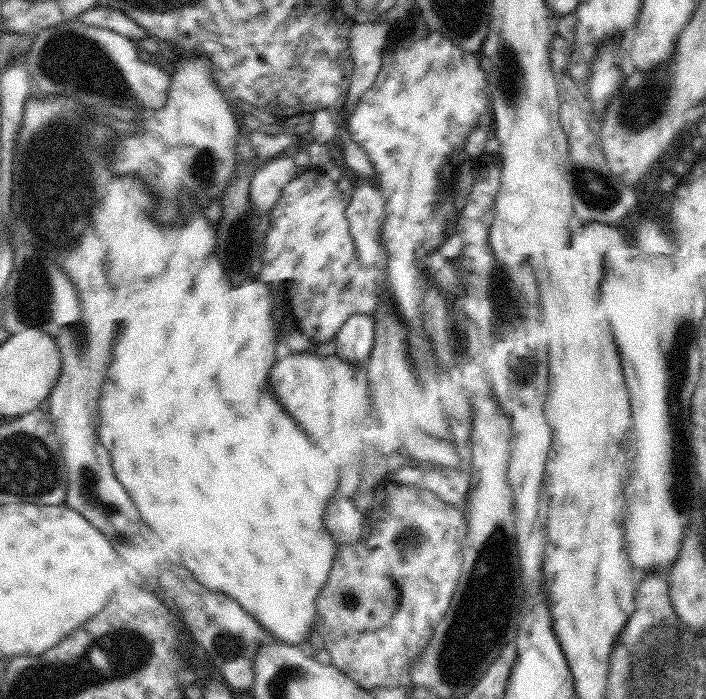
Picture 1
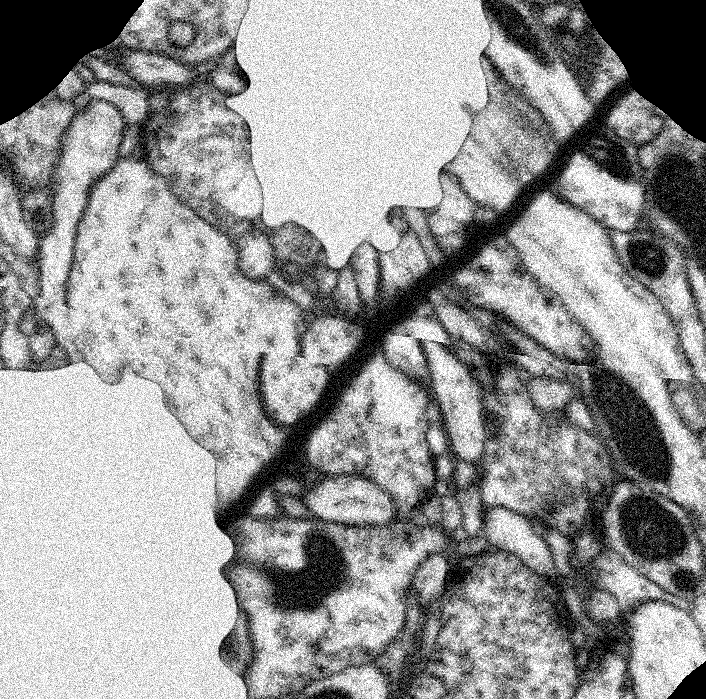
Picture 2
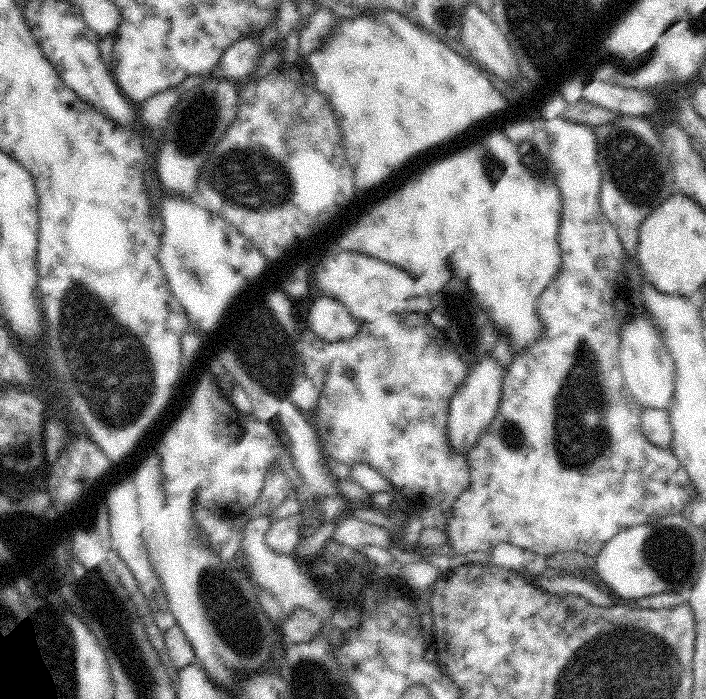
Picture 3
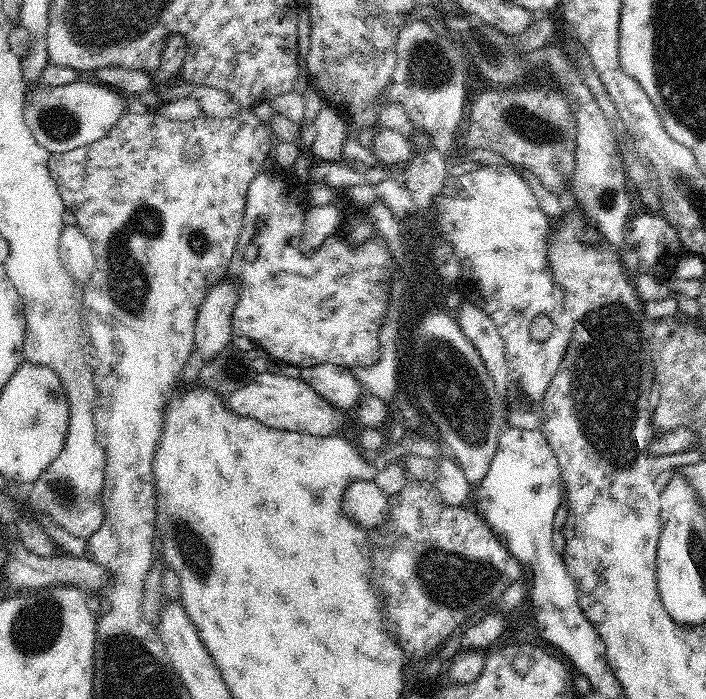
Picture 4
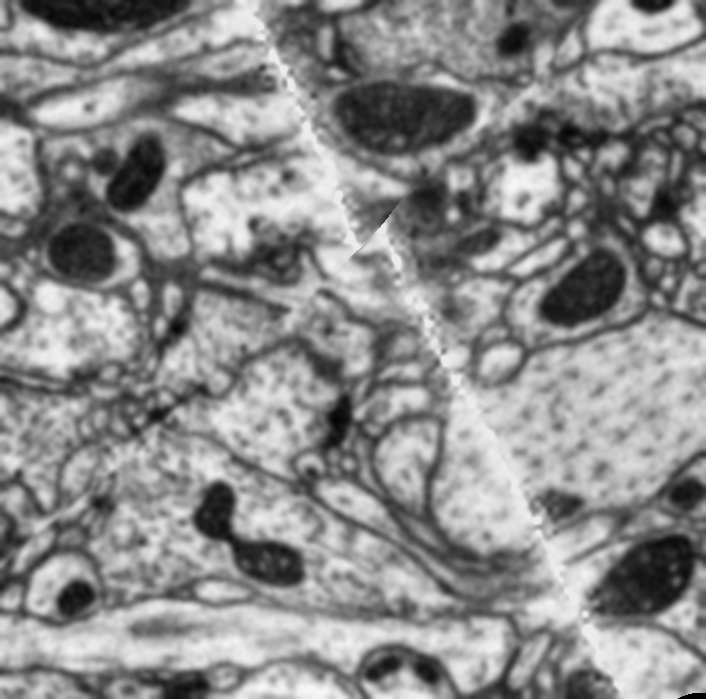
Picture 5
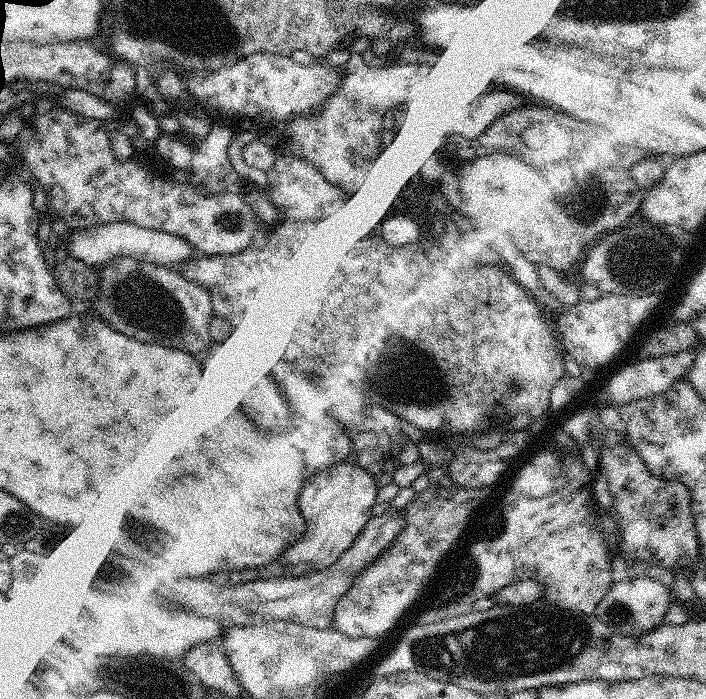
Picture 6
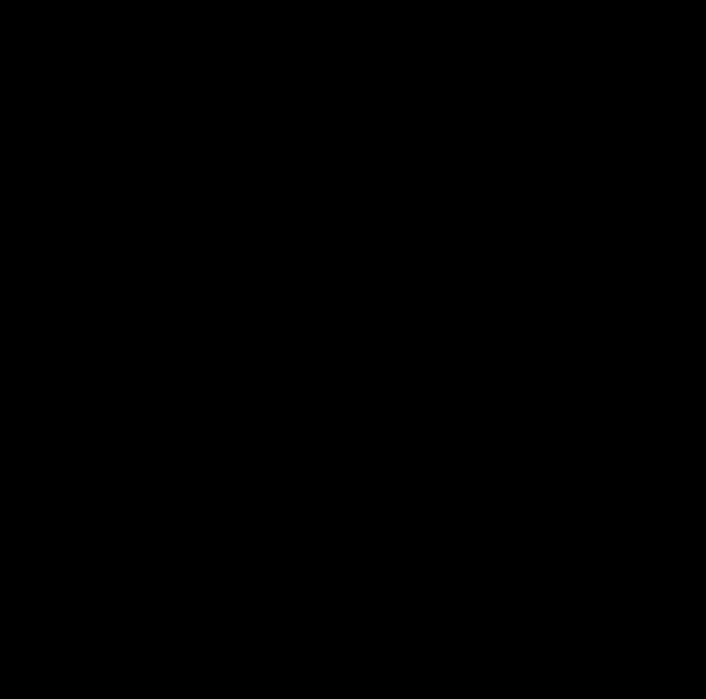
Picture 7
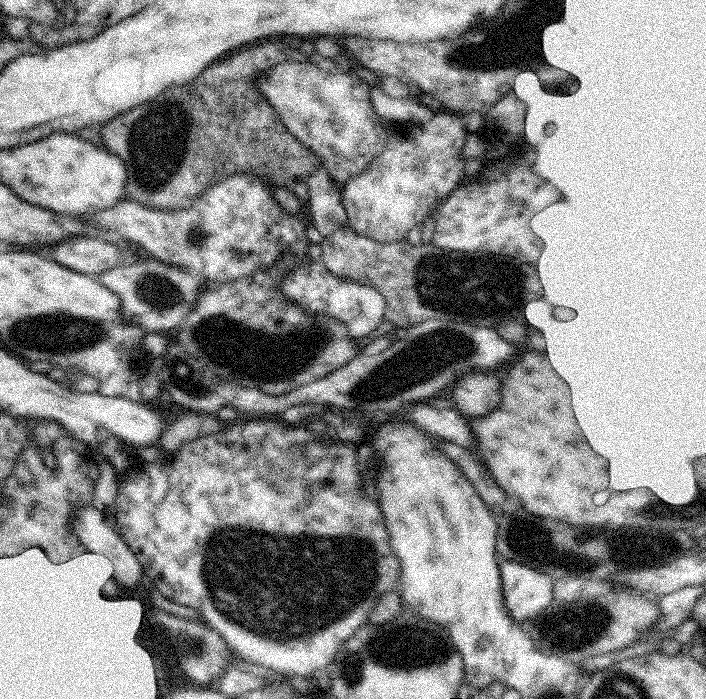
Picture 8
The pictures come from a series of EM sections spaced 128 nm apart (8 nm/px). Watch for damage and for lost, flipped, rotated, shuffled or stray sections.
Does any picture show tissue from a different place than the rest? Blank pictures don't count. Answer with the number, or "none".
none

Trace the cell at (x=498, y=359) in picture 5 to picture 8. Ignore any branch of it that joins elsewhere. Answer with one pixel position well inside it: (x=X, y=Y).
(x=477, y=397)

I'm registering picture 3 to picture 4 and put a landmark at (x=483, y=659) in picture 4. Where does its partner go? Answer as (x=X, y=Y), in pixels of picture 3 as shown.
(x=208, y=89)

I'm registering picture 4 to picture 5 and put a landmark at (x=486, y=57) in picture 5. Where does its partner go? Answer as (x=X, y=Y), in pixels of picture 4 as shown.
(x=661, y=429)

